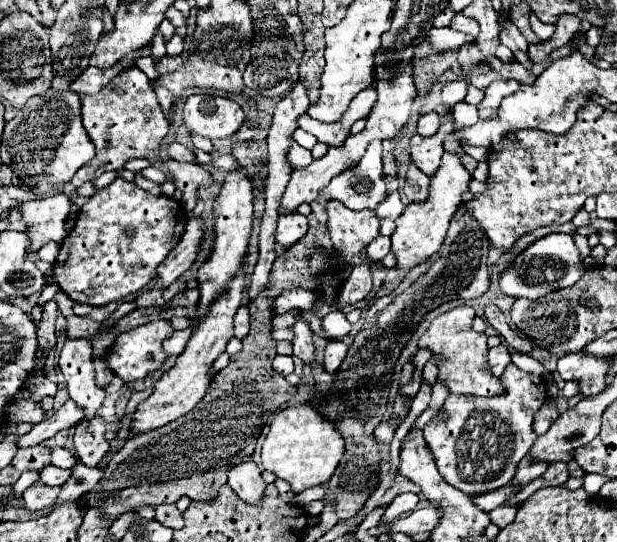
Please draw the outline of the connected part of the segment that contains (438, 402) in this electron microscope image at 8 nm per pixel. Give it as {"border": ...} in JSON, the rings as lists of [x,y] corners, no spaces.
{"border":[[[436,380],[434,386],[432,386],[432,404],[434,404],[434,412],[442,406],[442,402],[446,400],[446,396],[448,396],[448,388],[444,386],[444,382]]]}

